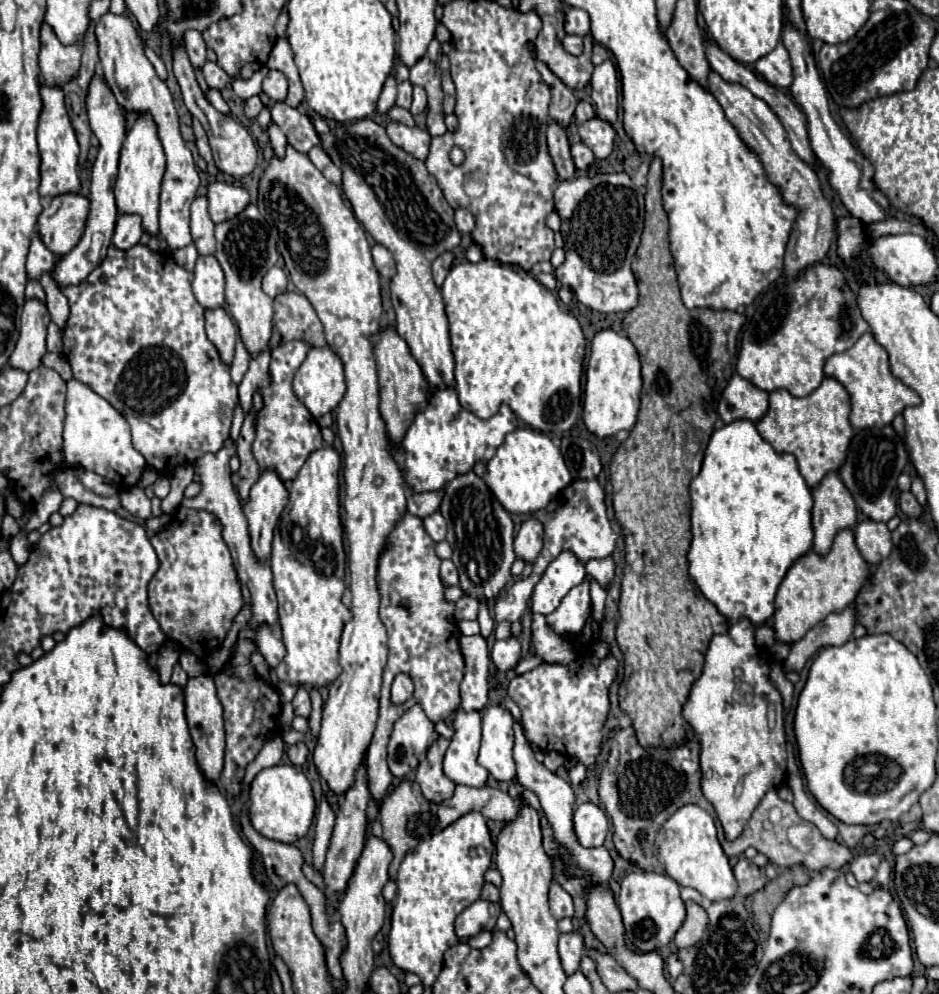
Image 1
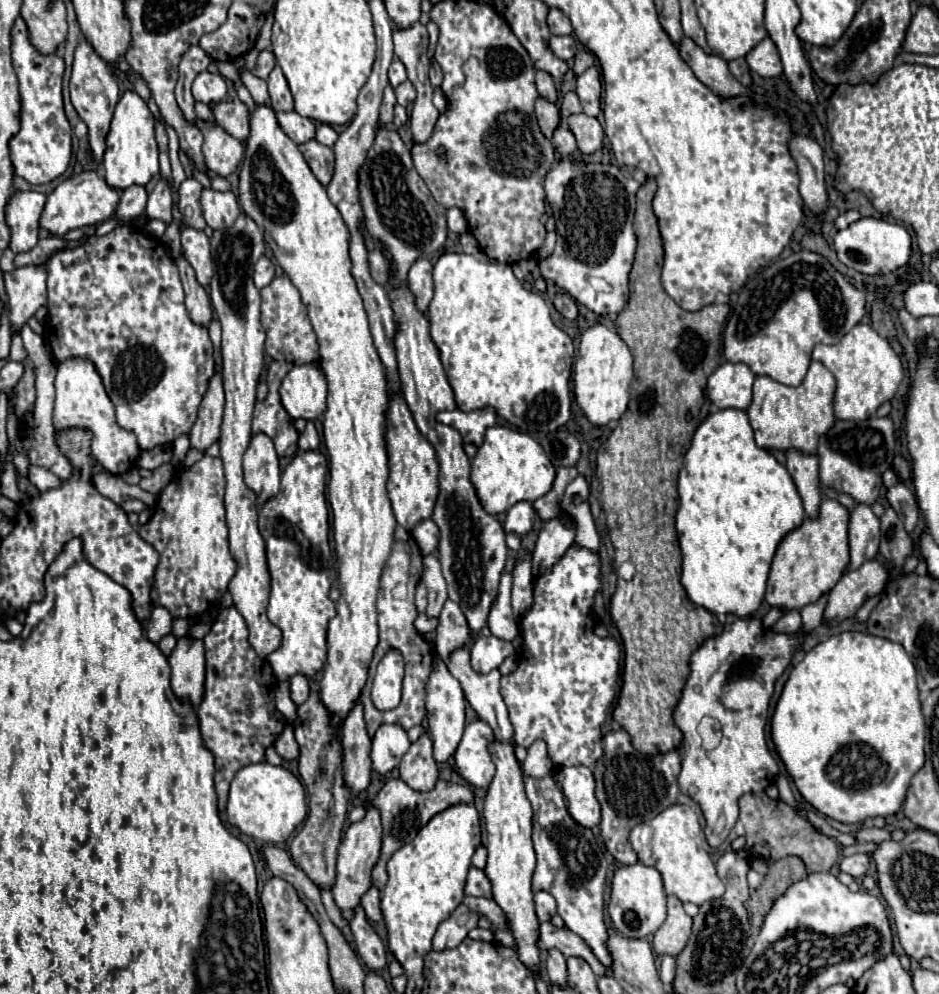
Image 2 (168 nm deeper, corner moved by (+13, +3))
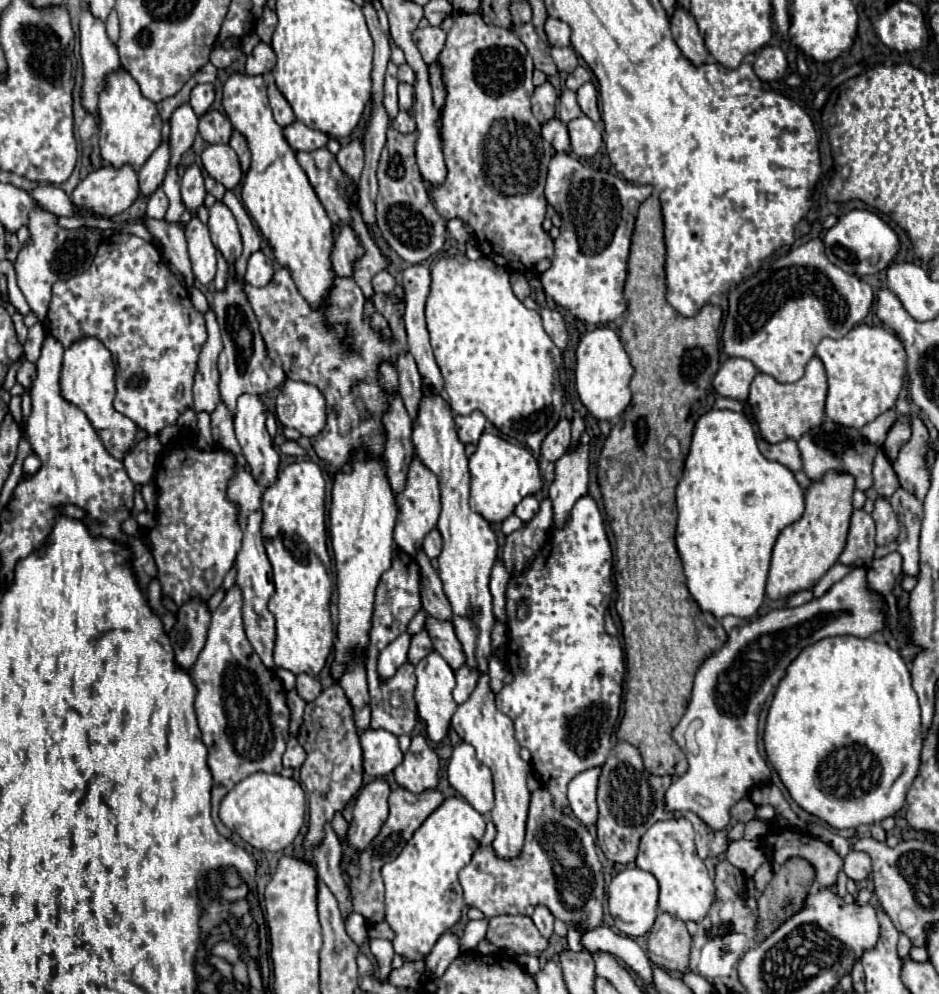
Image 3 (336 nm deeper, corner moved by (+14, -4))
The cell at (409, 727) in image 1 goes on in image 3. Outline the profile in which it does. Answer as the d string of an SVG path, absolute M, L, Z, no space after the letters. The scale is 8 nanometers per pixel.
M366 728L360 734L360 744L362 744L362 756L364 756L364 772L382 778L390 774L400 762L402 762L402 752L398 748L398 738L390 734L388 730L372 730Z

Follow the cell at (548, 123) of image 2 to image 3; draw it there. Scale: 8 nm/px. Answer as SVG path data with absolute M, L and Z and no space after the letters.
M548 80L542 86L534 88L532 112L538 122L546 122L546 120L554 118L554 104L556 104L556 92Z

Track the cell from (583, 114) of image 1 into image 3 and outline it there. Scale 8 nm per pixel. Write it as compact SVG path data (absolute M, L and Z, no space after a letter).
M564 90L562 96L560 96L558 118L560 118L564 124L568 124L570 120L574 120L574 118L578 118L578 116L582 116L582 110L580 110L580 106L578 106L578 102L576 102L576 92Z

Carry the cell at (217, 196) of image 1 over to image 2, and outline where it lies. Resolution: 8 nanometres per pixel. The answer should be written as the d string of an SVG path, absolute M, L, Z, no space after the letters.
M203 189L201 209L211 229L231 227L237 215L241 213L241 207L231 191L215 191L215 189Z

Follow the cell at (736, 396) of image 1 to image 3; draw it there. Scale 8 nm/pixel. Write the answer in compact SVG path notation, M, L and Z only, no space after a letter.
M728 358L720 370L714 376L714 390L720 396L734 398L734 400L746 400L748 398L748 388L752 378L756 376L756 366L746 360L746 358Z

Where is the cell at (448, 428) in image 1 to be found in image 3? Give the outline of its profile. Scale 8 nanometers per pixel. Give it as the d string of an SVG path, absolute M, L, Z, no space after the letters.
M474 410L468 416L456 416L456 432L458 432L460 442L476 444L484 432L484 424L486 424L486 418L478 410Z

